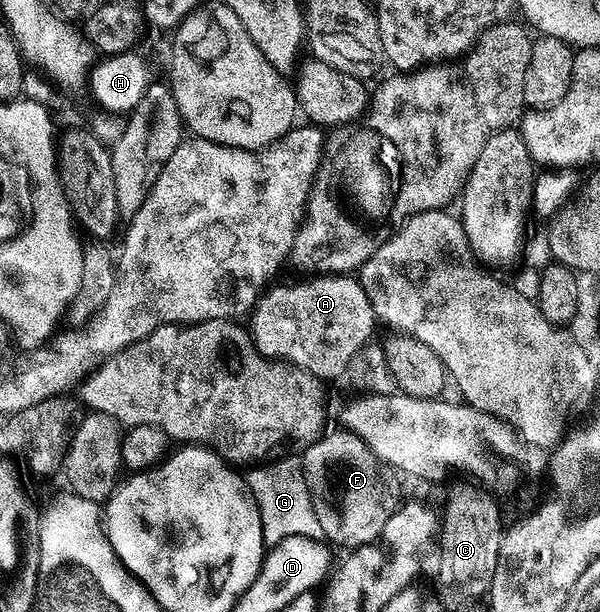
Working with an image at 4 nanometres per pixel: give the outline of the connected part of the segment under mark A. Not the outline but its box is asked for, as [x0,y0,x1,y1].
[247,275,378,378]

